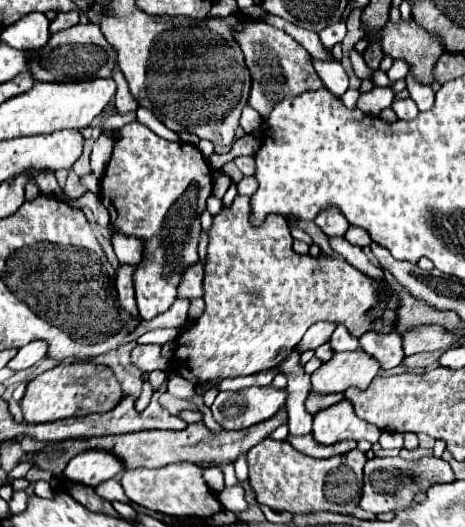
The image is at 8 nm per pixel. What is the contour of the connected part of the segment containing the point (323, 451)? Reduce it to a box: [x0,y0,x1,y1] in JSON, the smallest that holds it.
[286,434,351,458]

